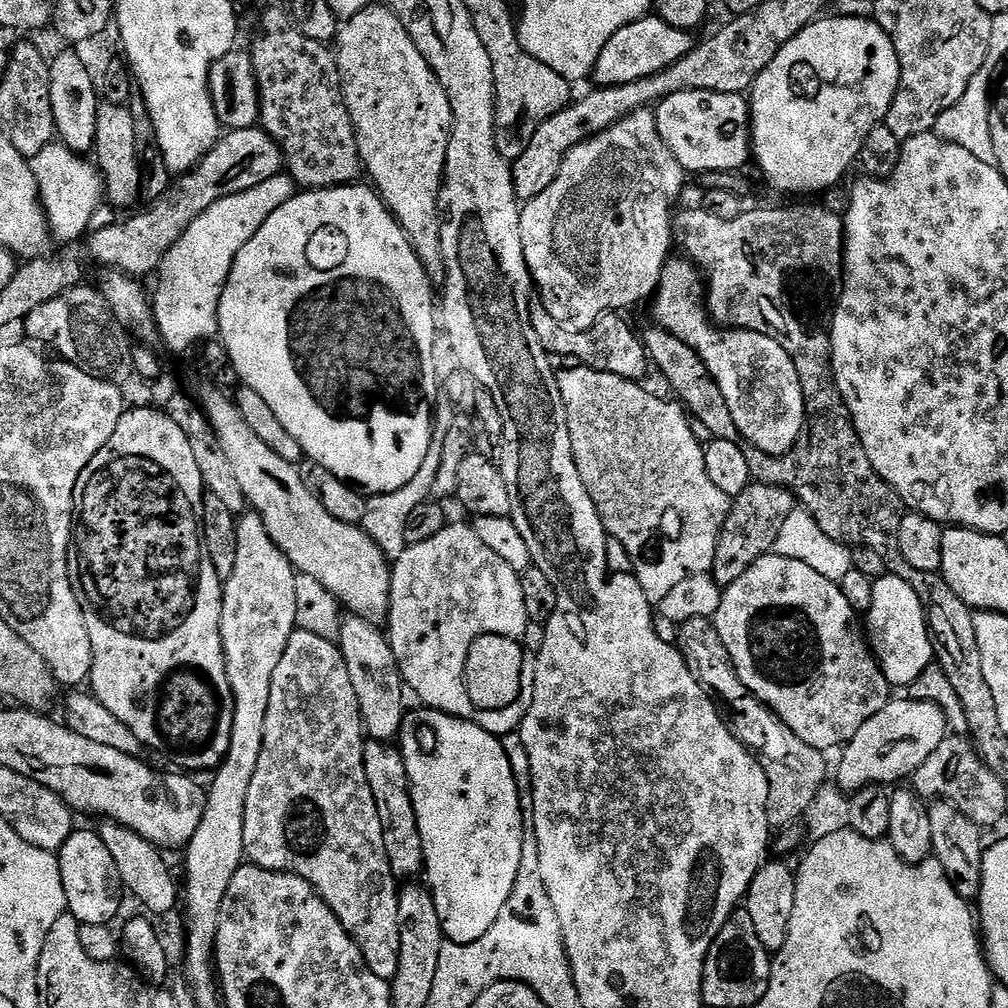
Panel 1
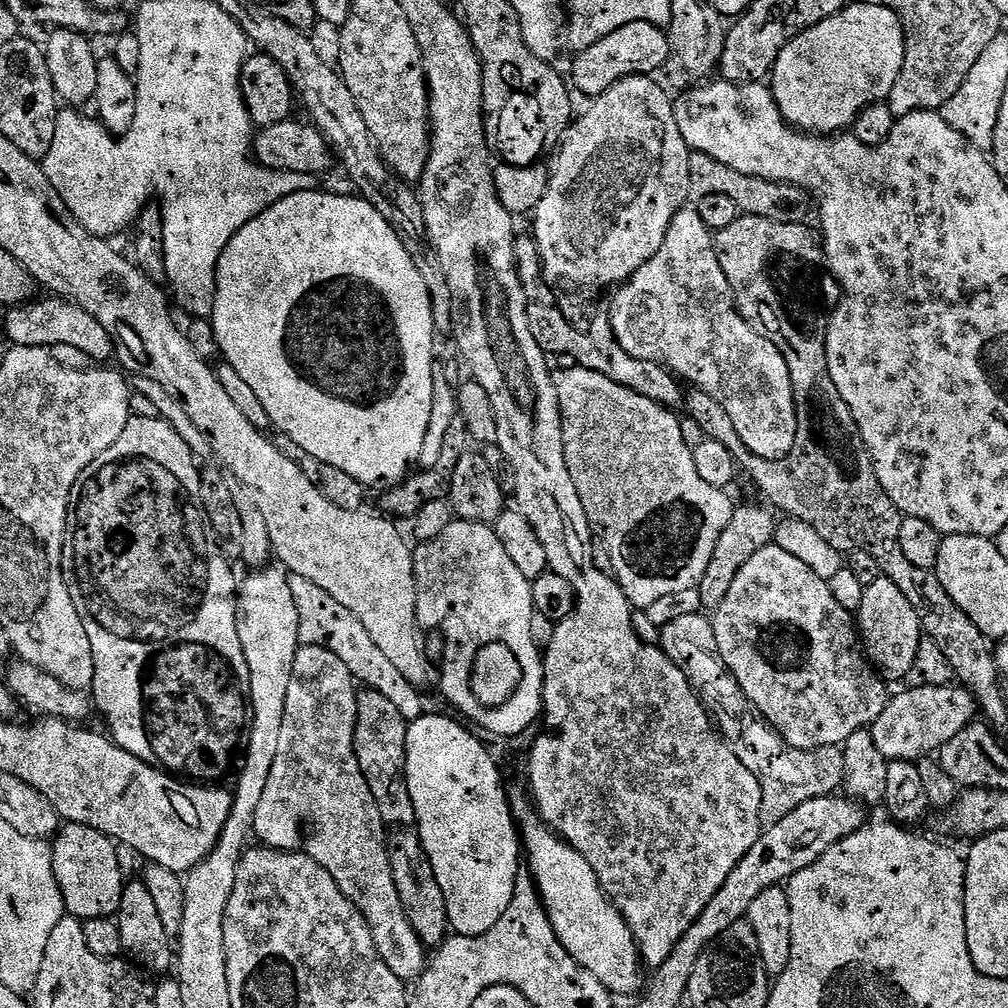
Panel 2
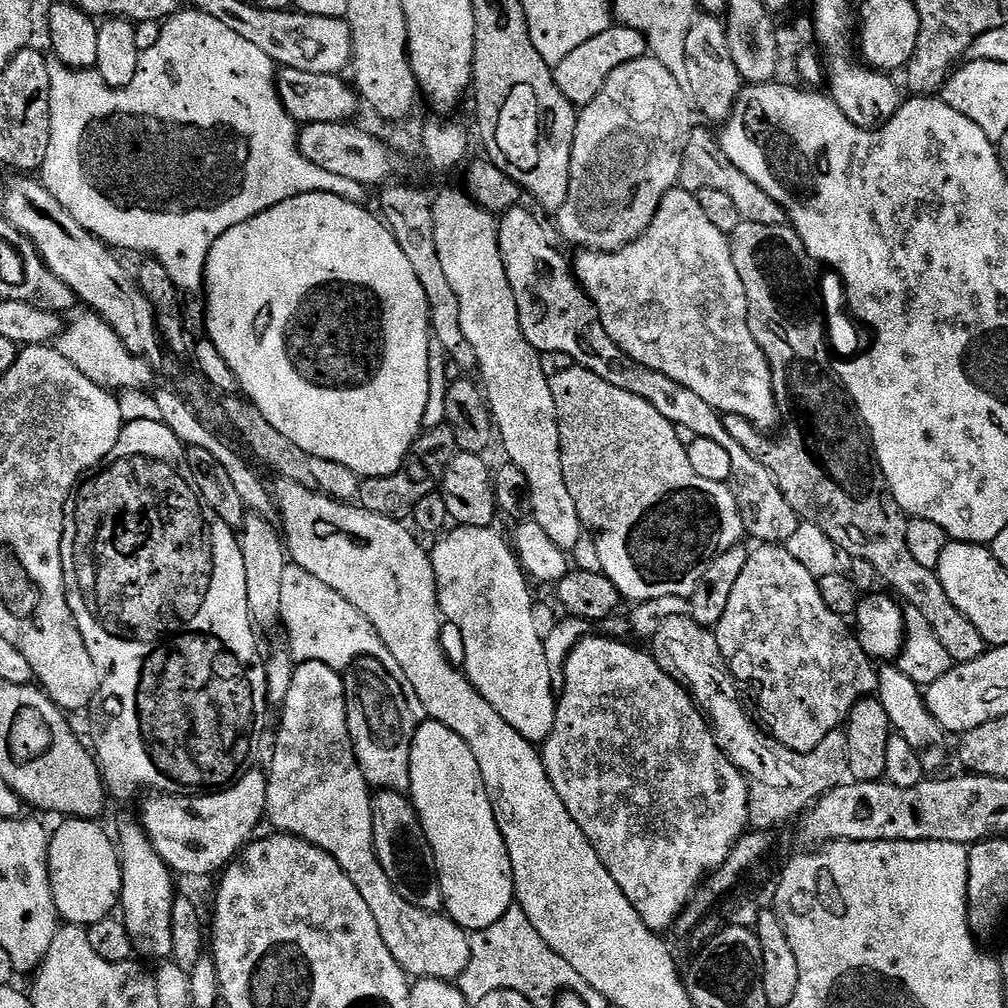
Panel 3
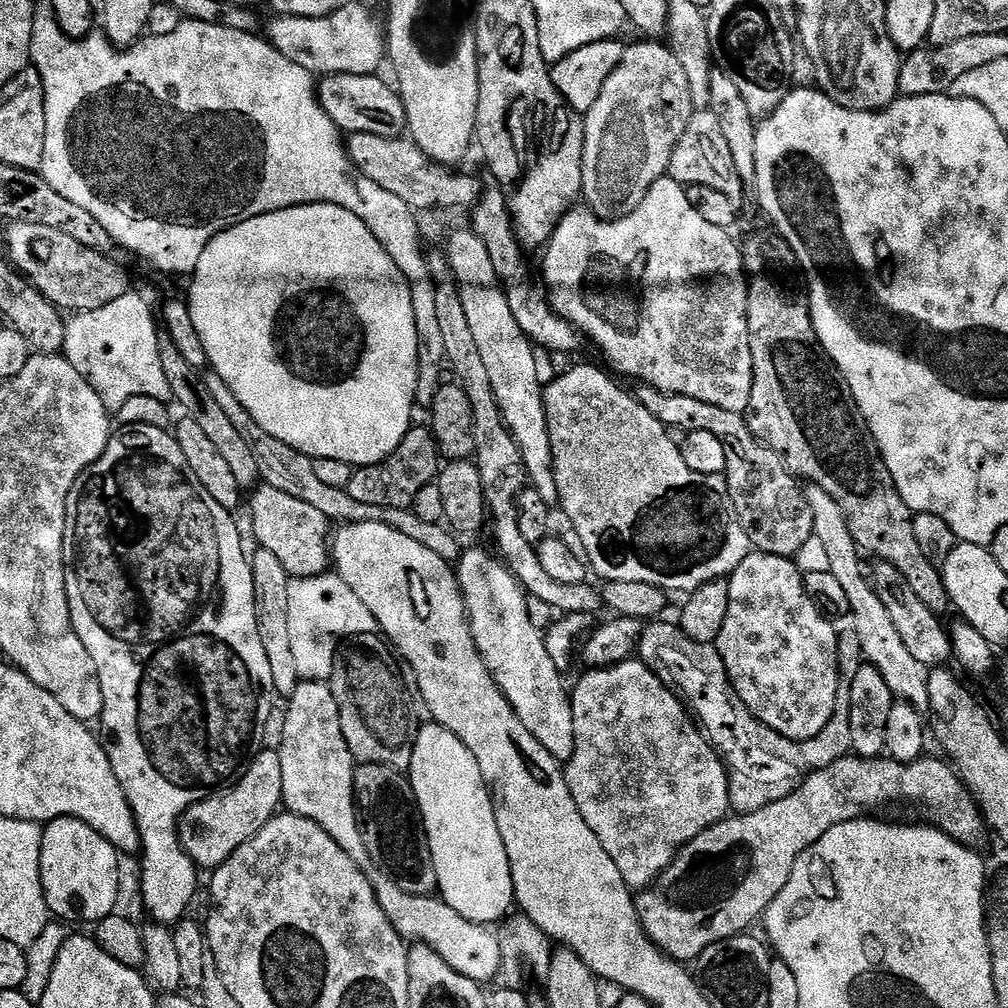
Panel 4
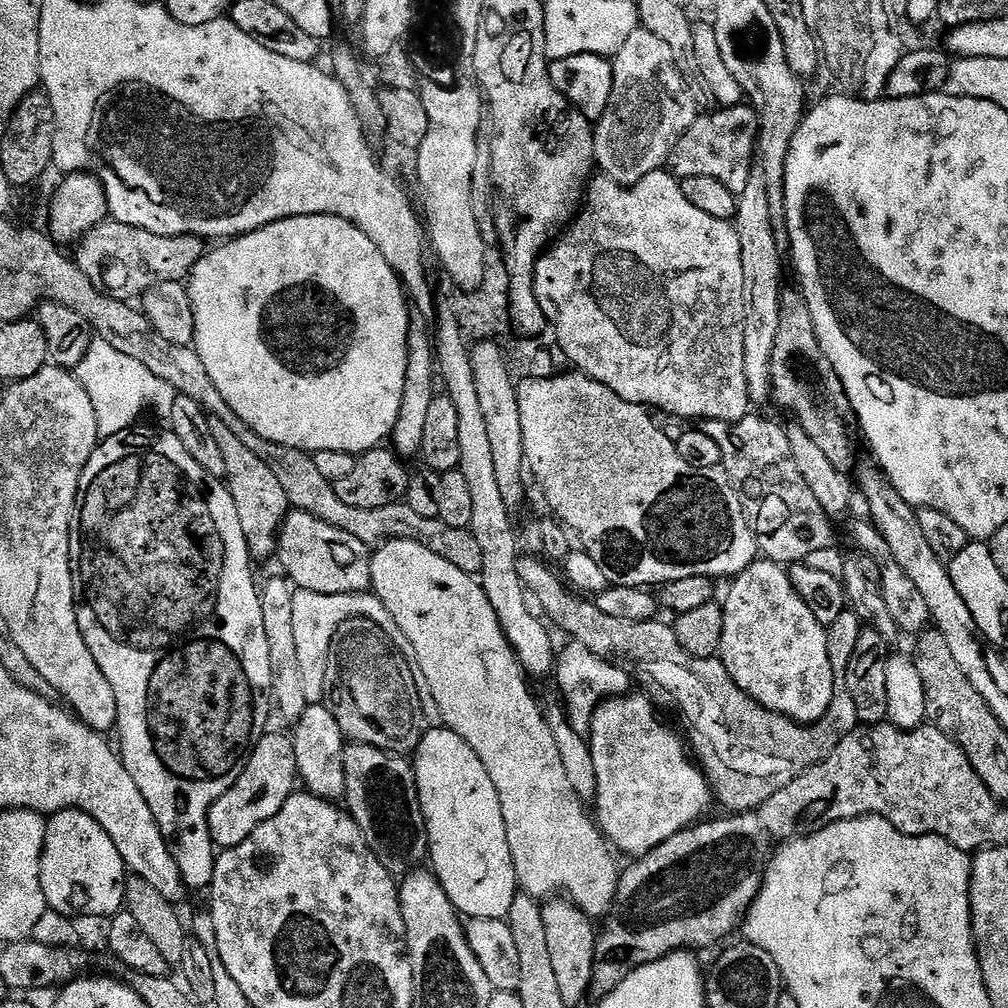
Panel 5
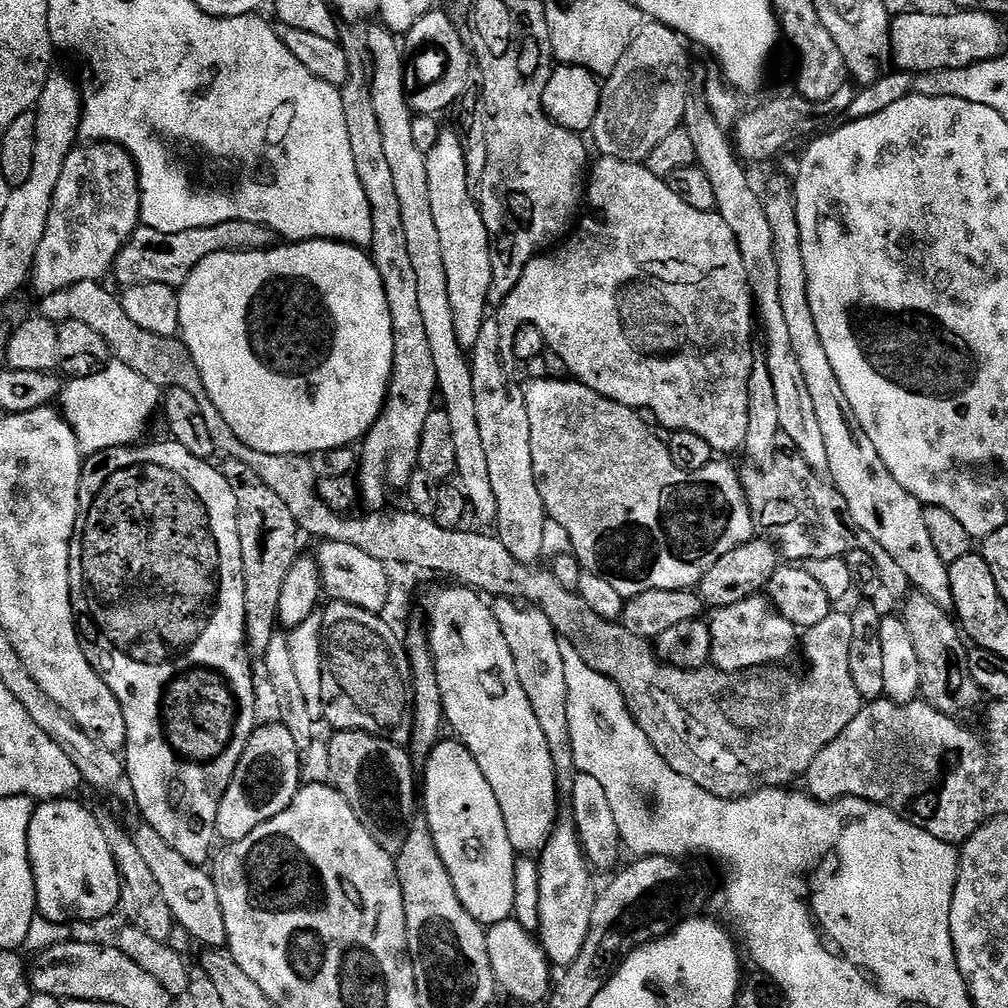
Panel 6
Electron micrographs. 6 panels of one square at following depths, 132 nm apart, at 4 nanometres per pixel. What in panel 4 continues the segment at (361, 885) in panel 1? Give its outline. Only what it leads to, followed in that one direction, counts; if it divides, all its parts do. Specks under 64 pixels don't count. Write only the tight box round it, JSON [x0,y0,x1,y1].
[278,680,504,986]

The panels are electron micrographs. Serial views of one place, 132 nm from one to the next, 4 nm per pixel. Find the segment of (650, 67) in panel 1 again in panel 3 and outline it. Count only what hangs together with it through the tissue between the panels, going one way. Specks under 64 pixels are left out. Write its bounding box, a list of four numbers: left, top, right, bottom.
[552,26,648,106]

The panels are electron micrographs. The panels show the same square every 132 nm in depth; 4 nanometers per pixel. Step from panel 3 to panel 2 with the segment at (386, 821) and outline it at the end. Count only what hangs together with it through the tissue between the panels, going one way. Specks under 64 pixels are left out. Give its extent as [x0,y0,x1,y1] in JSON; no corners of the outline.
[387,826,450,946]

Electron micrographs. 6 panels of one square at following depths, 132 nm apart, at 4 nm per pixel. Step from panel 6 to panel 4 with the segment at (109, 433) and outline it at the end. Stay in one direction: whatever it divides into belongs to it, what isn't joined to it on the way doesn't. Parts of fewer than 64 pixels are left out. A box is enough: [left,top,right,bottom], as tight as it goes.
[62,290,173,410]

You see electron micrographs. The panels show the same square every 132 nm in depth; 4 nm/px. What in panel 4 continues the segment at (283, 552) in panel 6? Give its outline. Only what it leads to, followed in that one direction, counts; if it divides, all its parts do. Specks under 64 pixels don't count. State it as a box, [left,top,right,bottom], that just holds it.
[160,334,261,490]

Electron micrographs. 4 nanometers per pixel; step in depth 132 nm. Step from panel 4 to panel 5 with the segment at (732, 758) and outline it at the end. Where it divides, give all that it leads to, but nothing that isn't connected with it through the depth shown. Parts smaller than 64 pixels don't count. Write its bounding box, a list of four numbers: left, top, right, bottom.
[518,559,858,813]

